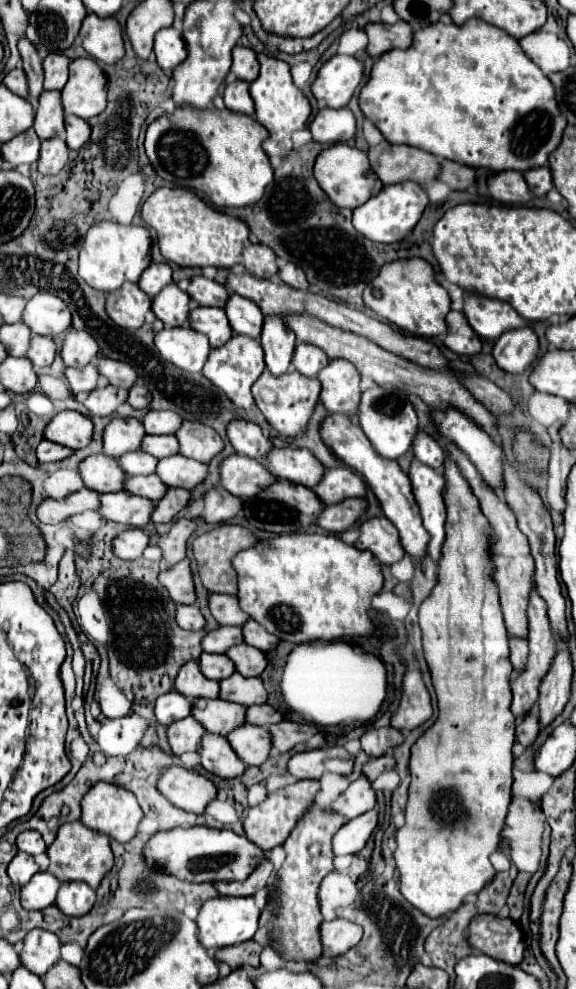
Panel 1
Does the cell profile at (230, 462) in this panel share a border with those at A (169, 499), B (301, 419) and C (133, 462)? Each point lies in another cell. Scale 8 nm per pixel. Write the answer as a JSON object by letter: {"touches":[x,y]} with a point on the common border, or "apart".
{"A":"apart","B":"apart","C":"apart"}

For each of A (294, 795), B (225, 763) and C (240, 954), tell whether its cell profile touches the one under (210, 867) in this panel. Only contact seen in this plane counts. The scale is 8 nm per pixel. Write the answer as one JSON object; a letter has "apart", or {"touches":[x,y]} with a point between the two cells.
{"A":{"touches":[254,842]},"B":"apart","C":"apart"}

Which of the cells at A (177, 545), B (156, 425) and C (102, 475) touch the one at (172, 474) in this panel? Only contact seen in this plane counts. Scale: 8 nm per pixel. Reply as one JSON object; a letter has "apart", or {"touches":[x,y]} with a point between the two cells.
{"A":"apart","B":"apart","C":"apart"}

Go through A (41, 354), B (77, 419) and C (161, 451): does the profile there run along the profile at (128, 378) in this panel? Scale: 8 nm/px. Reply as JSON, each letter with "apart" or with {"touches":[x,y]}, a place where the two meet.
{"A":"apart","B":"apart","C":"apart"}

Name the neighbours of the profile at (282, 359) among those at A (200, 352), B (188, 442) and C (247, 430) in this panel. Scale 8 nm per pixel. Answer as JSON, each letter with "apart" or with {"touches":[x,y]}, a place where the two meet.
{"A":"apart","B":"apart","C":"apart"}

